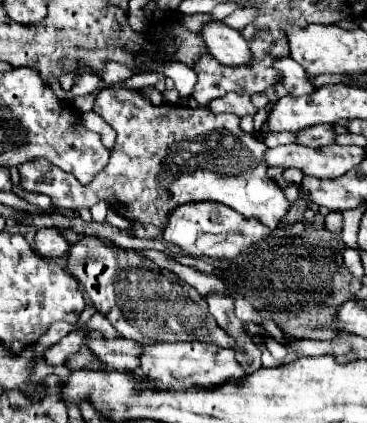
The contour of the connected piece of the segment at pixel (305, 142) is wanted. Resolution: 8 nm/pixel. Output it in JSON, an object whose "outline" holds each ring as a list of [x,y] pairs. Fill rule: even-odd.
{"outline":[[[318,124],[310,126],[306,130],[296,132],[296,144],[300,146],[310,146],[310,148],[324,148],[328,144],[334,144],[334,130],[328,124]]]}

